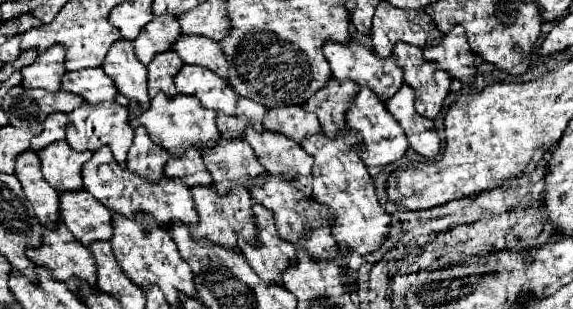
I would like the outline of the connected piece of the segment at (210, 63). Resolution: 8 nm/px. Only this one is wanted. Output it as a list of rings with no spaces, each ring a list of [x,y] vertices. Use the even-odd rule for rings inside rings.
[[[181,34],[179,42],[175,42],[173,50],[179,54],[179,58],[185,64],[199,64],[227,80],[227,60],[217,42],[211,42],[209,38]]]

